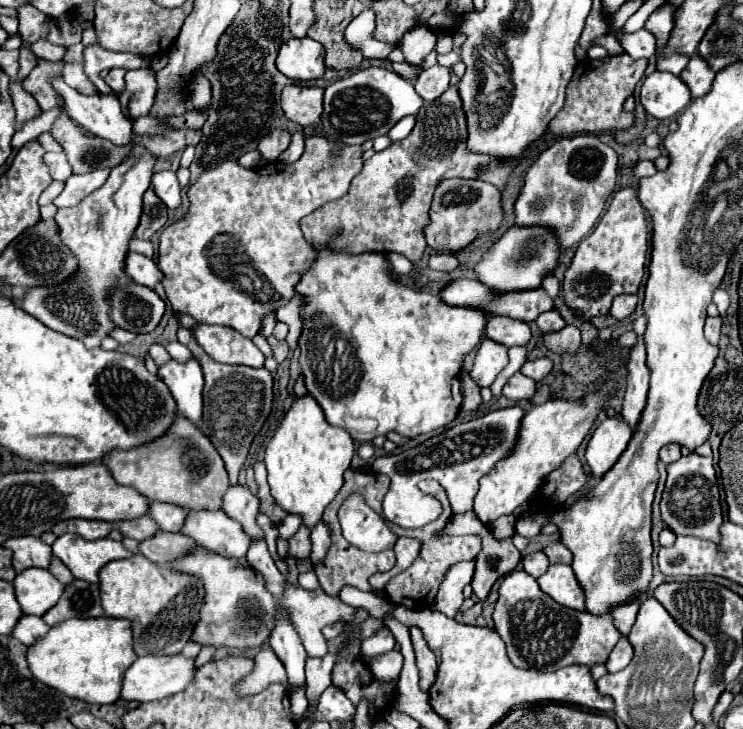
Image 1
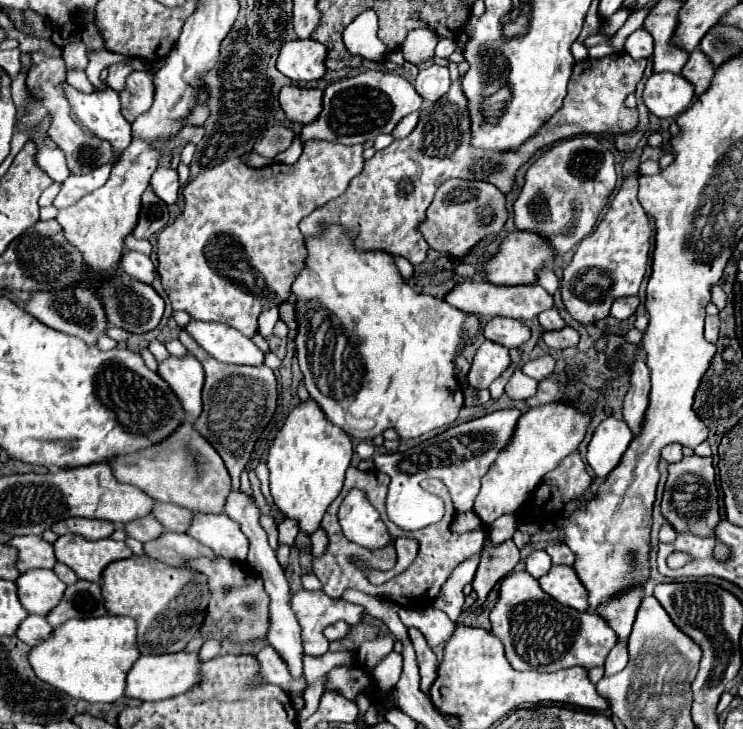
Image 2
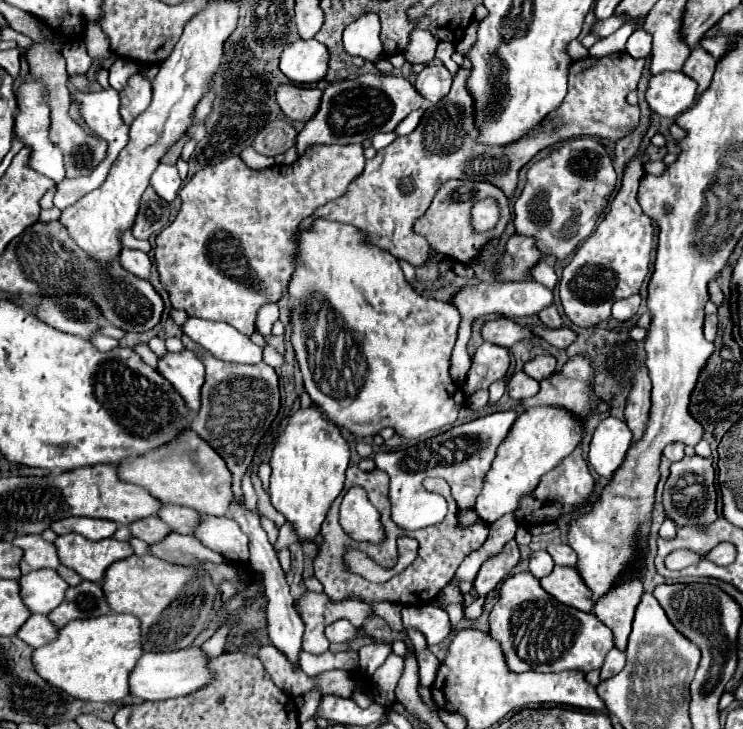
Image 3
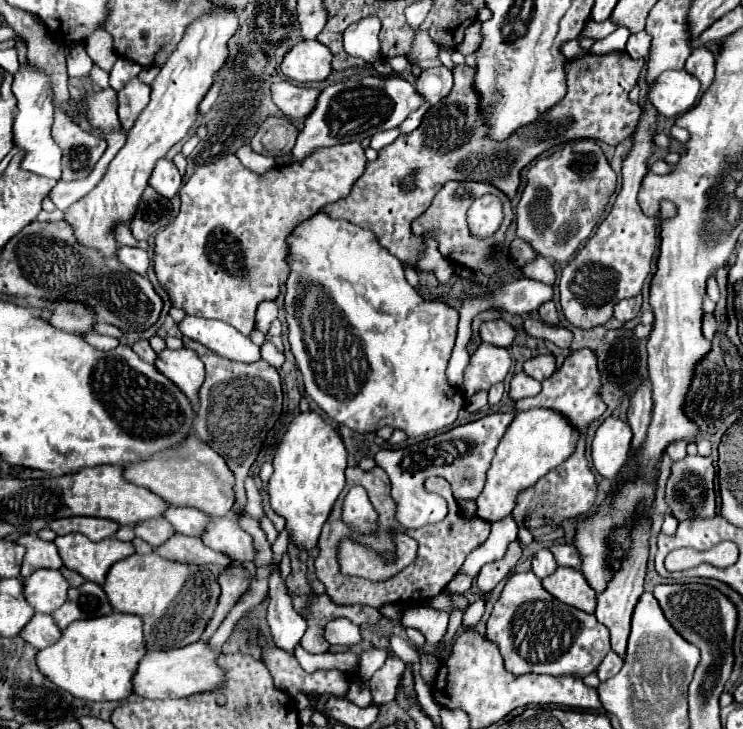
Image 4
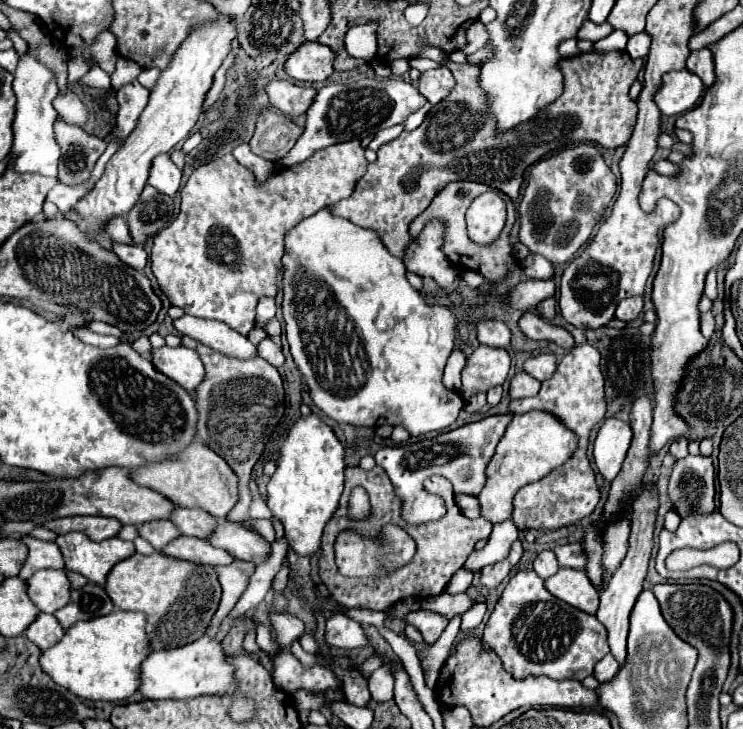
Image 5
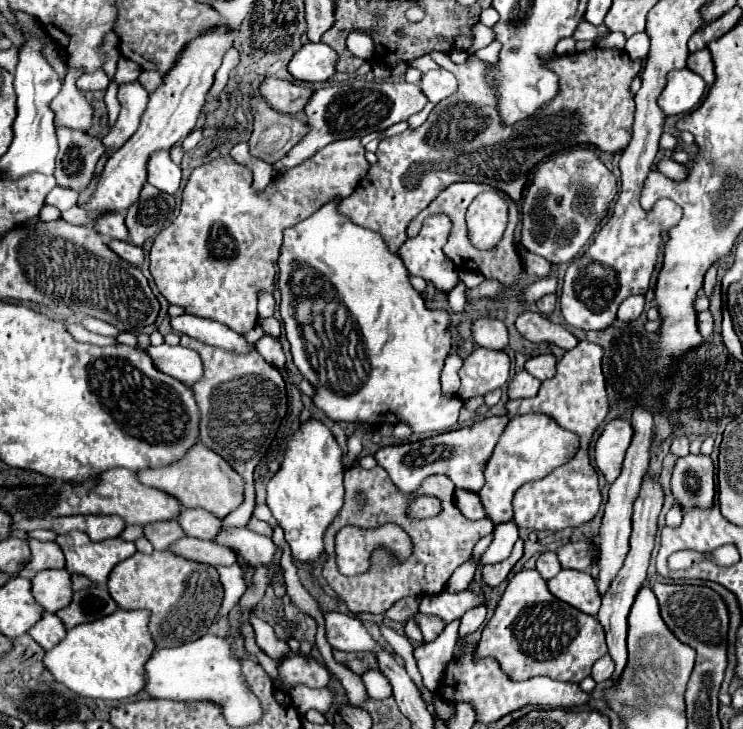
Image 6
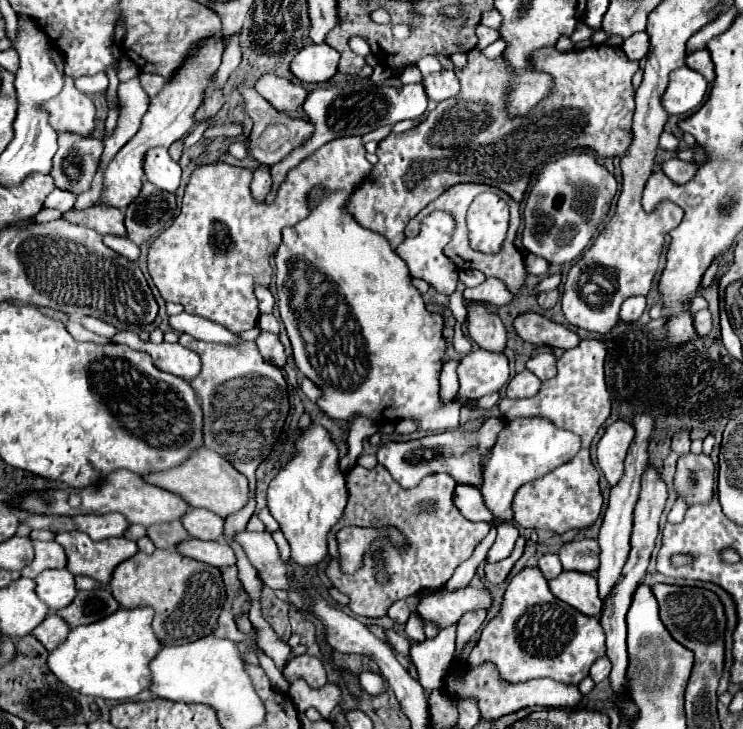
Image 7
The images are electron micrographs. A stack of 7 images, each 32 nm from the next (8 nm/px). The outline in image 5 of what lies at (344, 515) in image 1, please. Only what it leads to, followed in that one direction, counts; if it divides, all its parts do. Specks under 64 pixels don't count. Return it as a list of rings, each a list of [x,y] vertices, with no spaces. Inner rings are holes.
[[[355,487],[350,495],[349,516],[353,520],[363,520],[370,516],[370,503],[366,491],[362,487]]]

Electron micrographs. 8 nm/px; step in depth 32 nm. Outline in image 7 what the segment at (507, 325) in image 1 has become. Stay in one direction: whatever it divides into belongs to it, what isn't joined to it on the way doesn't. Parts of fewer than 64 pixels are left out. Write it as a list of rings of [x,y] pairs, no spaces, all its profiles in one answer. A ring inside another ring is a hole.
[[[472,304],[468,308],[468,332],[472,342],[488,352],[502,352],[506,348],[506,326],[500,316],[490,312],[480,304]]]

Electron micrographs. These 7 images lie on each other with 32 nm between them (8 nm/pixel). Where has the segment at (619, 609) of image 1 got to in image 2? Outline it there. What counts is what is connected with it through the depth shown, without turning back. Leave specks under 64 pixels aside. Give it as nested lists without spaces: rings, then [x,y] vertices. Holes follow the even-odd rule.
[[[632,586],[628,592],[622,592],[612,600],[606,600],[604,604],[600,604],[600,608],[596,608],[596,614],[602,616],[616,632],[618,642],[628,640],[642,596],[644,596],[642,586]]]

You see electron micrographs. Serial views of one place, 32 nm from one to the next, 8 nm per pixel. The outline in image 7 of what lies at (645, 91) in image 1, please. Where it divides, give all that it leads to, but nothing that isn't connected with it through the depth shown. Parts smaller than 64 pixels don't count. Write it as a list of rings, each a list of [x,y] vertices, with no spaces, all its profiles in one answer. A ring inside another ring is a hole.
[[[680,66],[670,76],[670,84],[668,90],[664,92],[662,104],[668,114],[684,114],[700,106],[706,92],[708,92],[706,78],[688,66]]]

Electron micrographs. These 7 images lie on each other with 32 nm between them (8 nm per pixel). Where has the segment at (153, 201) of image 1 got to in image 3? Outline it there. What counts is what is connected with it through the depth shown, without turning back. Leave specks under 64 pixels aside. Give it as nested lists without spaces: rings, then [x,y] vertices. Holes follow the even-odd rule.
[[[148,186],[146,192],[142,194],[140,210],[138,210],[134,226],[132,226],[134,238],[148,240],[152,234],[166,228],[168,222],[170,222],[170,204]]]

